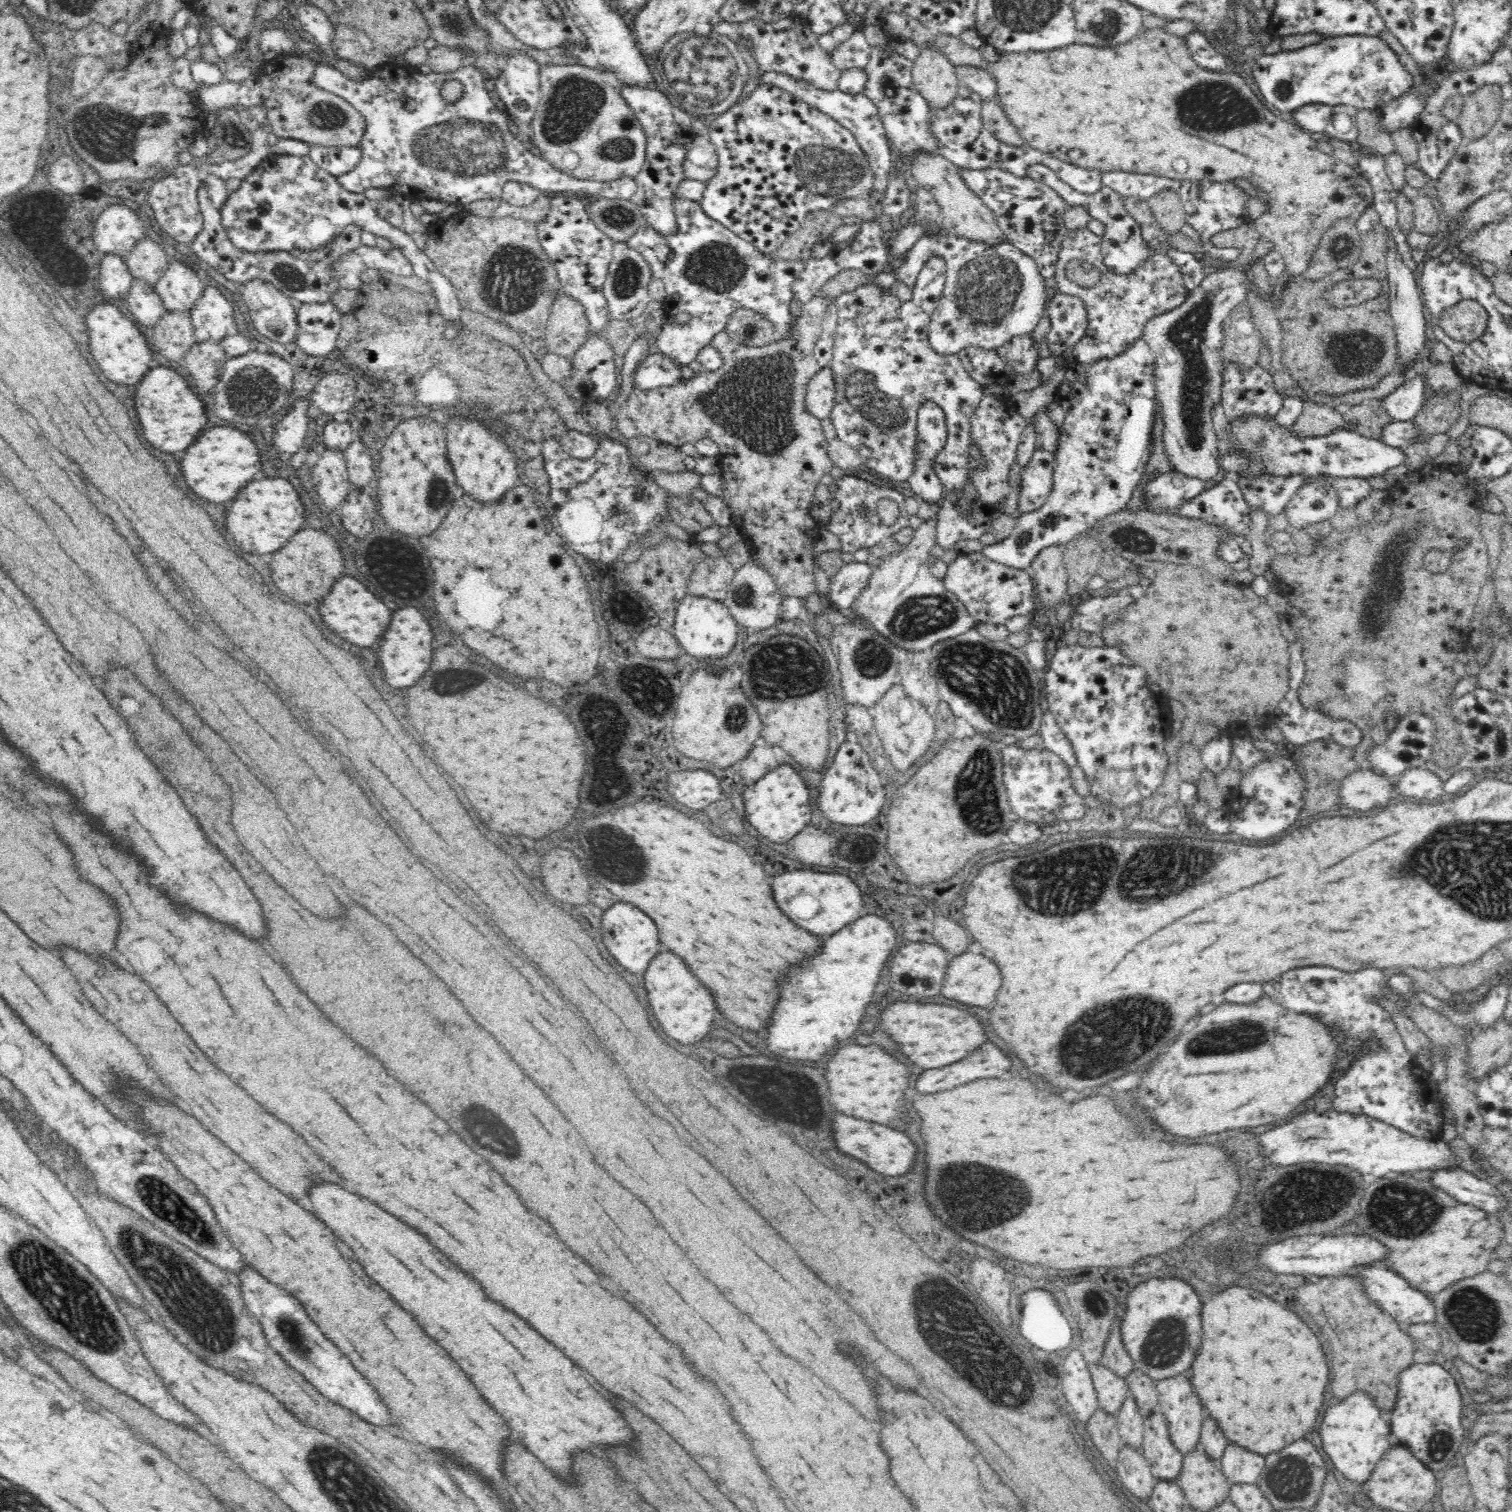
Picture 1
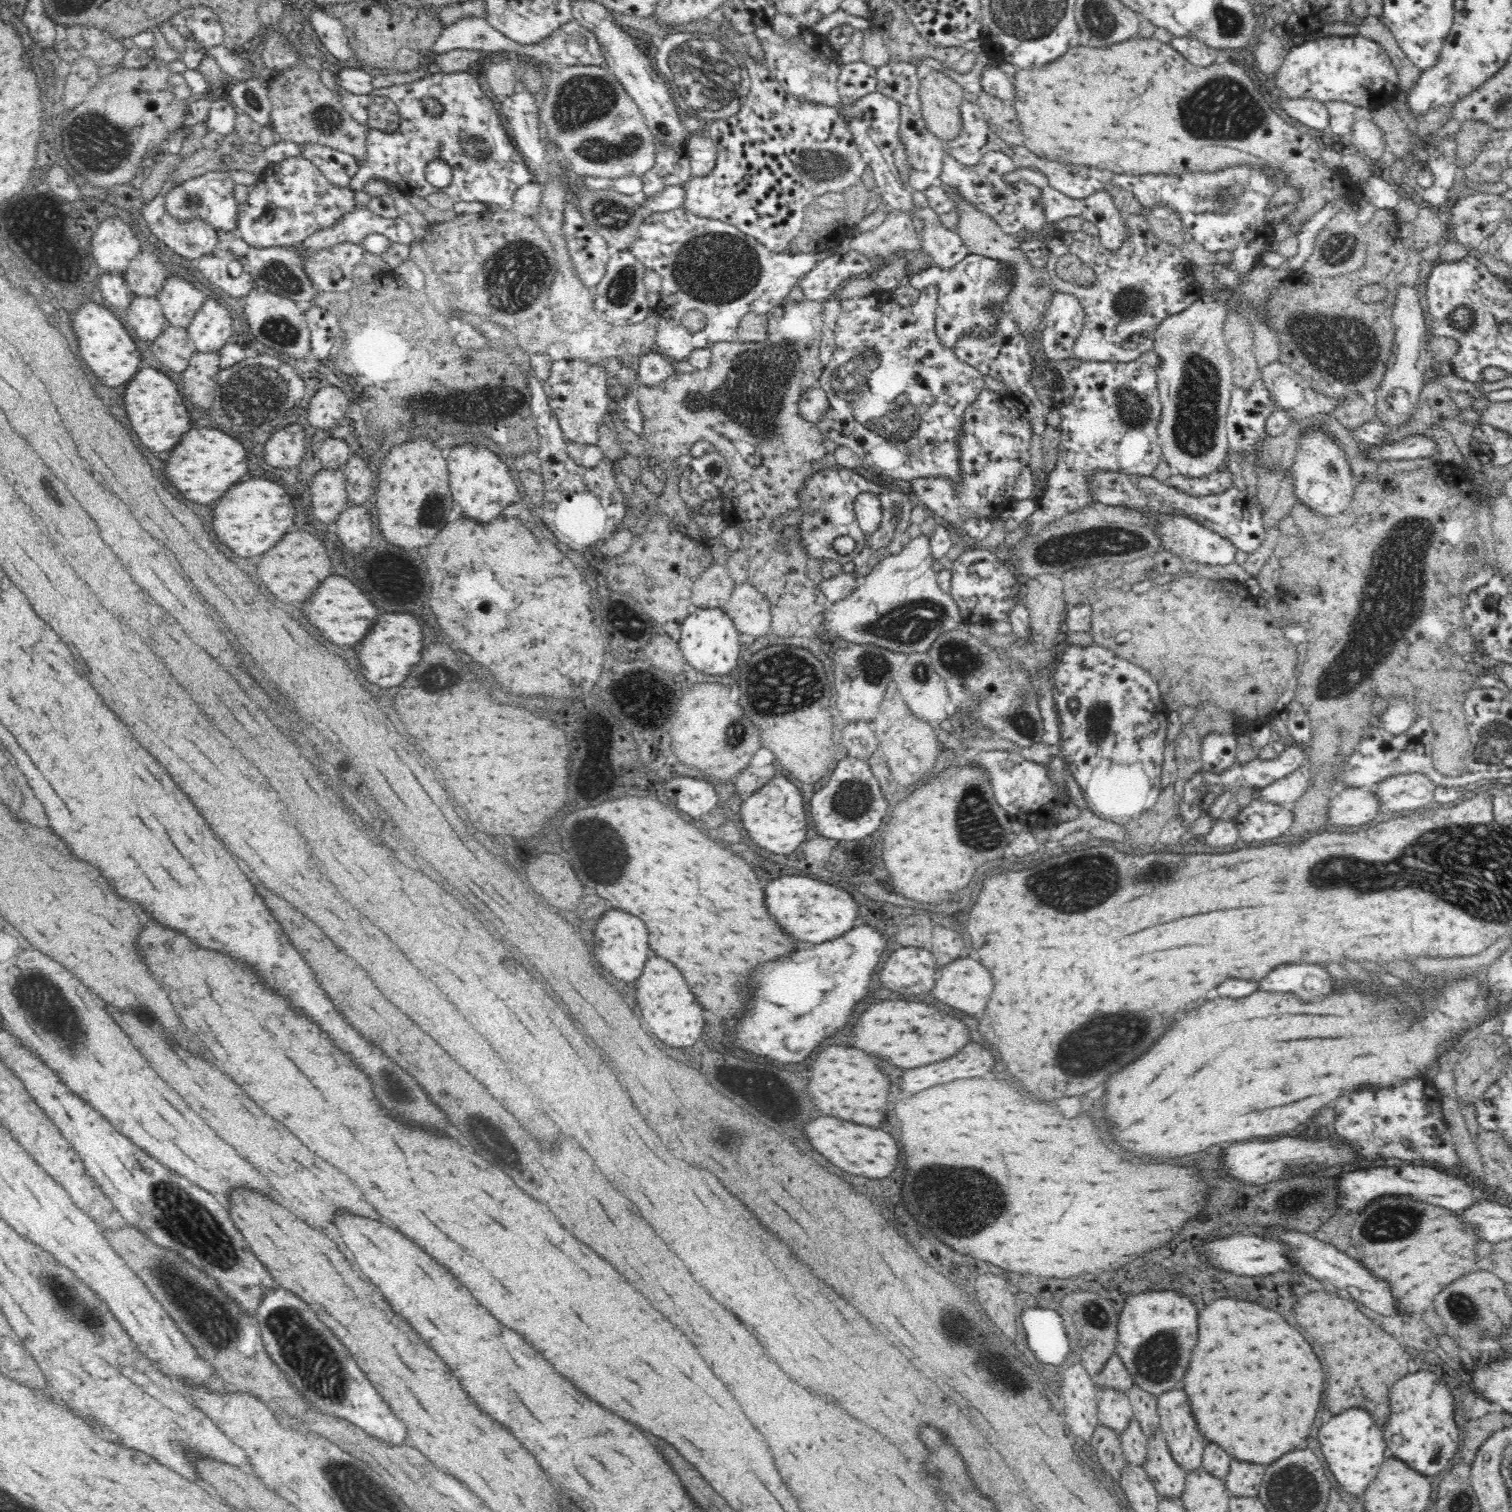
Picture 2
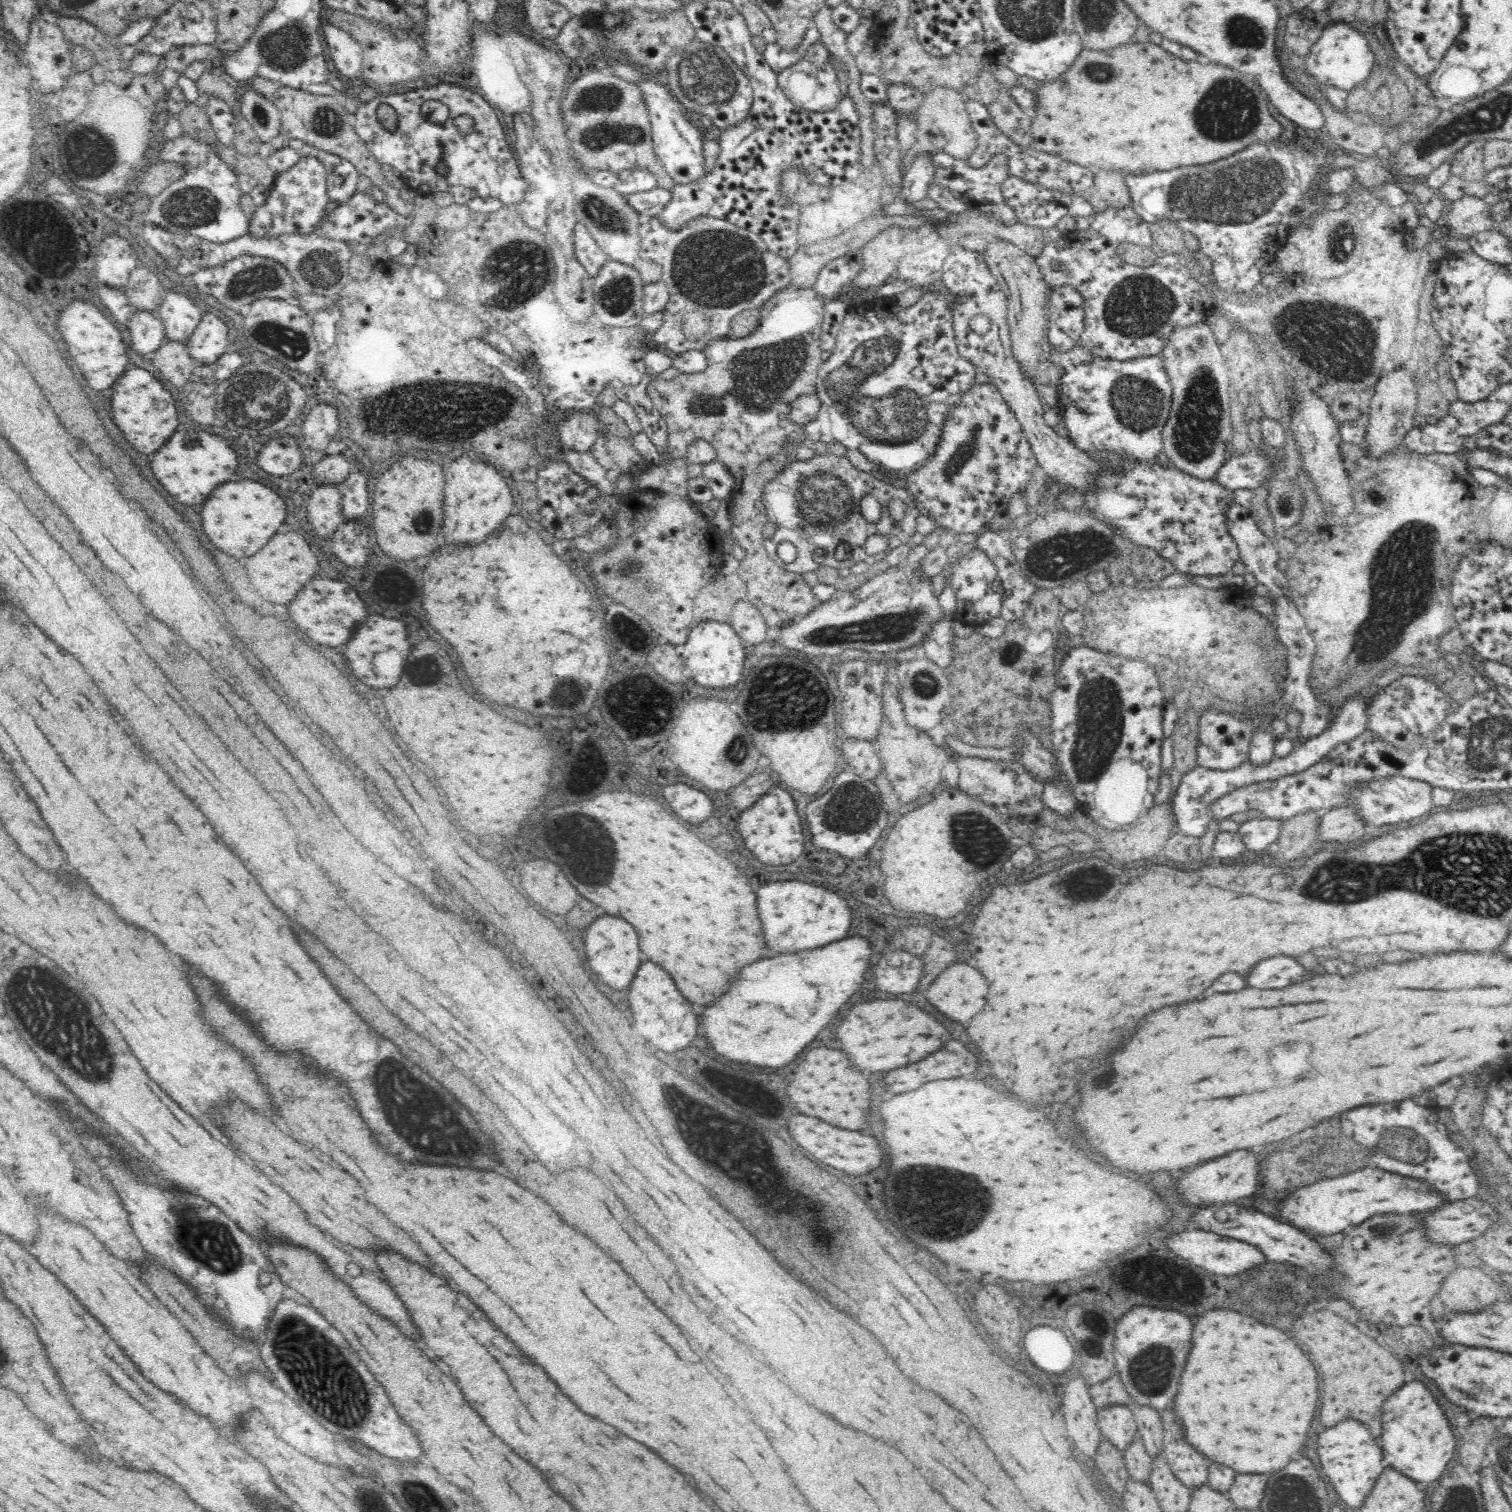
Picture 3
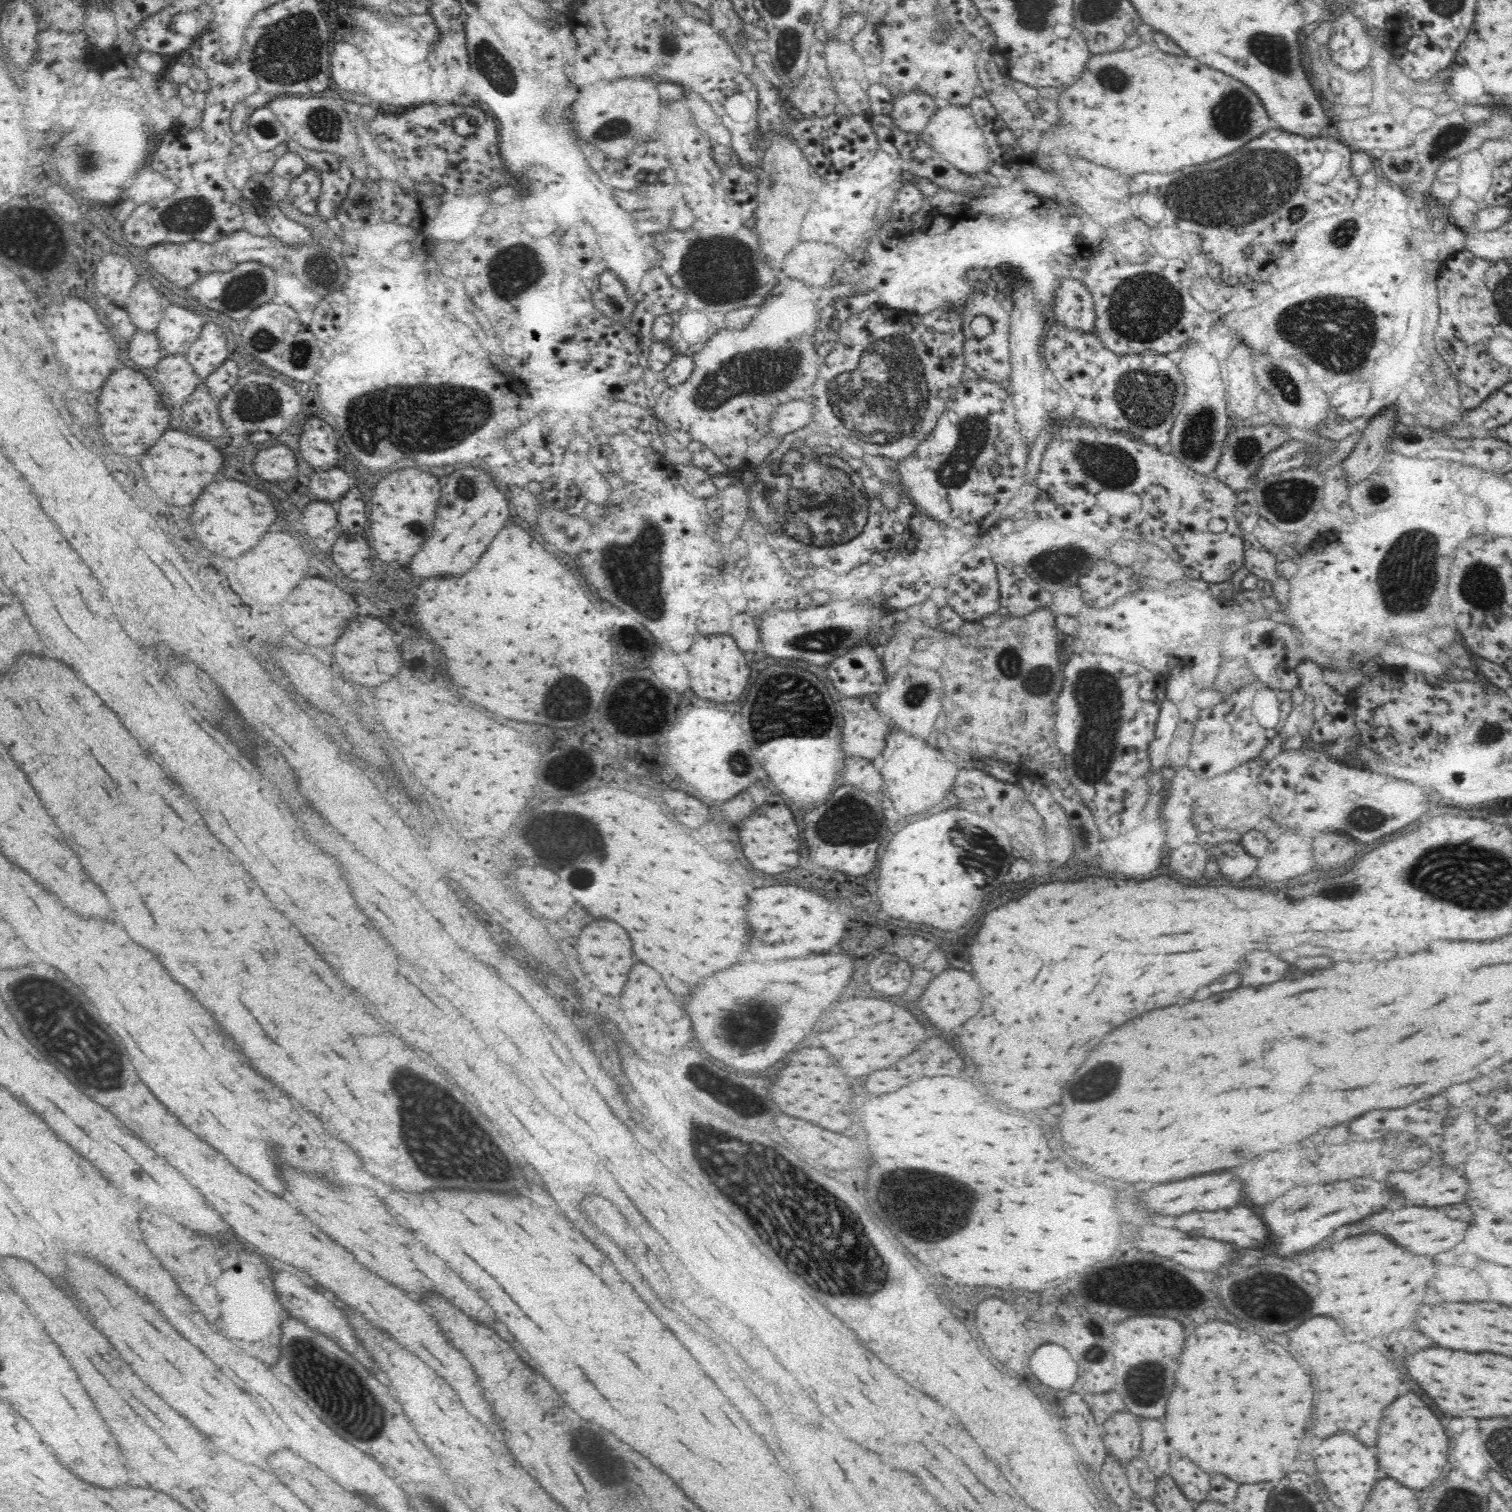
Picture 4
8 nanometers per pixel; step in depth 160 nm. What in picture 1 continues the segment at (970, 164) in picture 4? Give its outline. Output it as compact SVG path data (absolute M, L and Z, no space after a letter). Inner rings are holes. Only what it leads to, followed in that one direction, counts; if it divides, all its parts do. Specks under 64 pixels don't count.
M921 48L911 71L916 90L926 99L930 110L941 111L959 96L958 88L961 83L955 68L936 49Z

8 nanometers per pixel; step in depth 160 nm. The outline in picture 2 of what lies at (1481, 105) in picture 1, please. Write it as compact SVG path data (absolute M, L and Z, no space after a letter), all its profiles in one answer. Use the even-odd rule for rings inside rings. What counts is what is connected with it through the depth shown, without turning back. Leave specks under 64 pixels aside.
M1466 121L1454 140L1457 143L1456 157L1459 166L1471 165L1484 150L1492 129L1480 121Z

